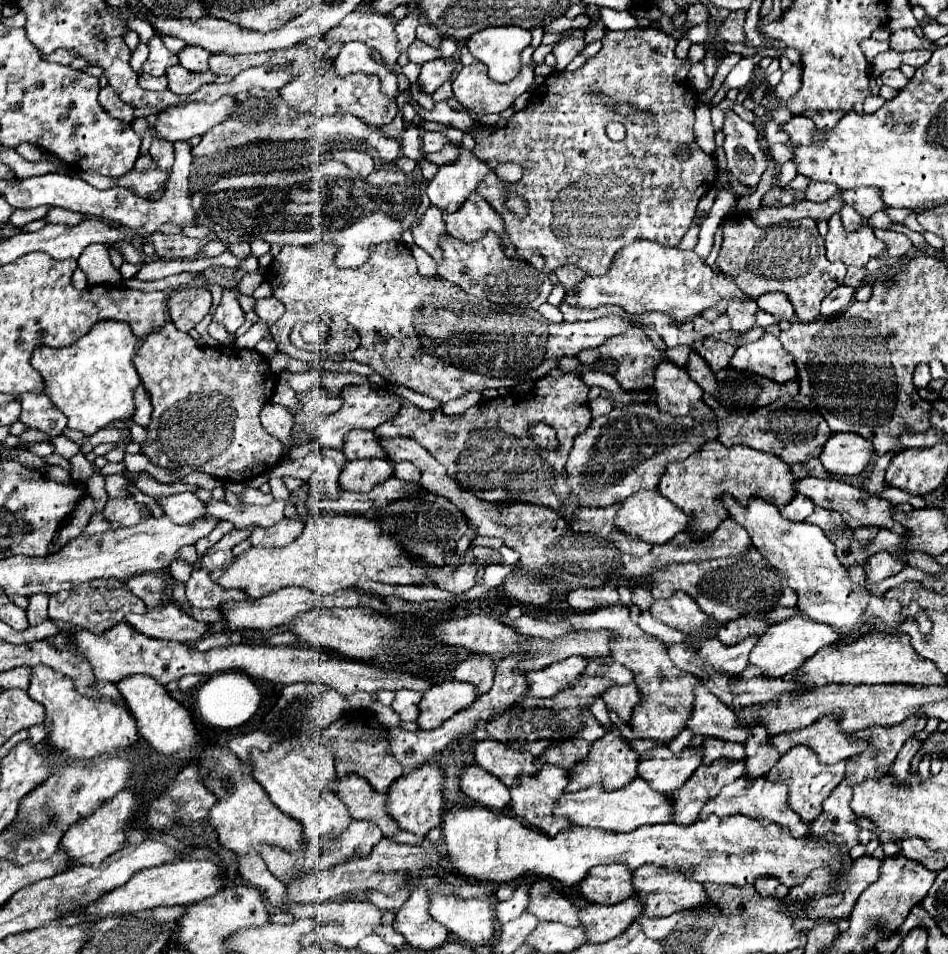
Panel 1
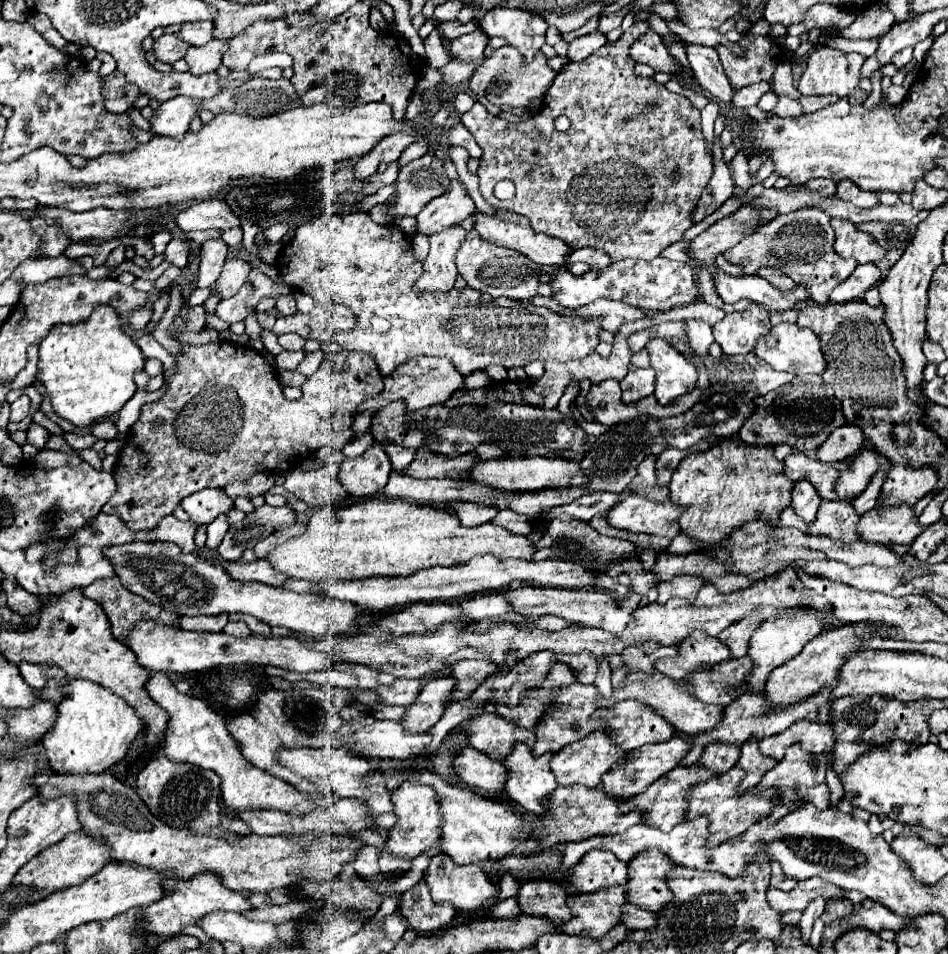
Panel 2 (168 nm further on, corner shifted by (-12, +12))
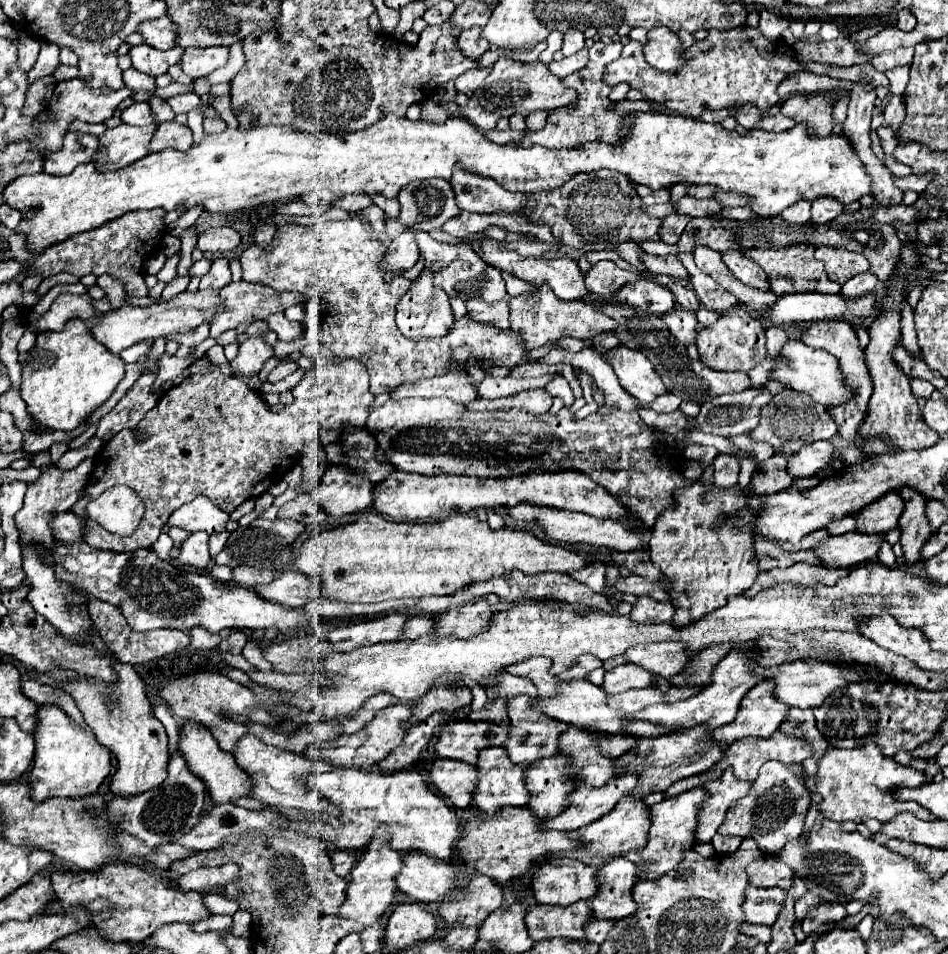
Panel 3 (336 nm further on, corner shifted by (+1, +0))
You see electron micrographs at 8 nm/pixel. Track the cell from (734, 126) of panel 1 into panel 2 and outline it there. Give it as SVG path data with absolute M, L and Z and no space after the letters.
M687 44L687 60L691 64L695 80L699 82L699 86L703 86L705 92L721 100L723 104L731 104L735 90L729 84L727 76L723 74L723 66L719 62L717 50L707 46Z

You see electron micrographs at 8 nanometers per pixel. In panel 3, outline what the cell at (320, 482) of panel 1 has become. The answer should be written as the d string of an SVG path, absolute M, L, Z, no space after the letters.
M300 494L298 498L286 502L280 510L278 510L278 518L290 518L302 524L324 524L326 522L326 514L318 508L318 504L314 502L312 494Z

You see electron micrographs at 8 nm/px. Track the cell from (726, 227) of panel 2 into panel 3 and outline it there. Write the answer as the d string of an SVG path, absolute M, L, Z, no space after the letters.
M642 252L640 256L640 262L652 272L652 274L668 274L668 276L672 276L672 278L676 278L676 280L686 280L686 276L688 276L688 272L684 270L684 266L682 266L682 262L674 256L674 254L668 254L668 256L652 256L652 254L646 254L646 252Z

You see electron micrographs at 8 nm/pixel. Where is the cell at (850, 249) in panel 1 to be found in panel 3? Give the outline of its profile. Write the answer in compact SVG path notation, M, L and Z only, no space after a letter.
M820 246L816 248L814 257L822 260L826 266L826 274L832 282L838 282L840 286L850 280L856 274L862 274L870 268L866 256L858 252L848 252L844 248L830 248L830 246Z

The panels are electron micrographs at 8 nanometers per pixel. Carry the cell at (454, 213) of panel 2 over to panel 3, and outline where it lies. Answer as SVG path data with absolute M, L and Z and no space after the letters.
M410 226L406 228L396 240L392 240L392 244L388 246L384 258L380 260L380 268L388 270L388 272L396 272L396 270L408 270L416 264L416 240L412 238L412 232L420 230L418 226Z

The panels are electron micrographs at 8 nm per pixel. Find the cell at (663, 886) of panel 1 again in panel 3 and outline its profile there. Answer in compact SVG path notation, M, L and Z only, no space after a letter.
M624 856L608 858L602 868L596 870L598 892L592 898L592 914L604 920L620 920L634 914L632 886L636 882L638 866Z

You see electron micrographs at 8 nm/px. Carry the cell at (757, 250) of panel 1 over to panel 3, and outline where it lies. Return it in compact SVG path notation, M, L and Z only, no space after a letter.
M796 244L782 250L748 250L746 254L752 256L752 260L764 268L764 272L768 274L768 280L774 280L774 284L770 286L778 296L788 292L822 292L822 294L840 292L840 286L828 280L824 272L824 264L814 258L812 244Z

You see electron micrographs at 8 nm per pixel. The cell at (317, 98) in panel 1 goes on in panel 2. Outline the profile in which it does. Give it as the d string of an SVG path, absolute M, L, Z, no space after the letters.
M365 2L355 4L355 8L349 8L343 16L337 16L335 20L311 22L311 14L303 14L303 16L287 16L283 20L273 20L273 22L255 22L251 28L227 40L227 46L229 50L223 54L223 64L229 70L245 70L251 58L265 54L267 50L287 52L293 58L293 70L295 70L291 84L295 86L305 106L327 102L337 108L353 108L367 102L385 102L393 108L395 120L403 120L403 114L409 104L409 96L413 94L415 82L423 66L423 61L411 51L411 46L400 33L393 32L387 35L385 30L379 32L371 28L369 6Z

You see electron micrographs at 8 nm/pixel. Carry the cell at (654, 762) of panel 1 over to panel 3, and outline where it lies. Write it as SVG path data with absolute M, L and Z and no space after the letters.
M626 774L620 778L612 778L610 784L604 784L602 788L590 788L588 784L578 786L576 792L568 796L568 808L560 816L542 824L542 828L572 832L598 820L600 816L610 812L616 802L620 802L620 798L632 792L636 780L638 778L634 774Z

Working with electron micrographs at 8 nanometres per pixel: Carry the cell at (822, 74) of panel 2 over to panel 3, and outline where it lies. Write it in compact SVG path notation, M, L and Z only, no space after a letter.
M790 96L782 102L780 112L798 124L806 124L812 136L828 136L832 132L832 98L830 96Z

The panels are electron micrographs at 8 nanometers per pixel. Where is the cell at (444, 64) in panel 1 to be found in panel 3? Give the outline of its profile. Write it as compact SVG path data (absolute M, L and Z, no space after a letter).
M468 28L462 32L460 36L460 48L462 52L466 52L466 56L470 56L472 60L480 60L484 52L488 52L488 40L482 38L482 28Z

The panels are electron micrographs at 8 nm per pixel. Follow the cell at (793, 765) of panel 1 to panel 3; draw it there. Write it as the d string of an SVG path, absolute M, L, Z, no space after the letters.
M766 762L760 772L758 772L758 778L752 782L752 788L750 792L740 798L736 804L732 804L726 812L726 820L724 824L718 828L720 834L724 836L740 836L740 838L754 838L758 848L766 854L778 854L782 852L782 848L790 842L790 840L796 840L800 834L802 834L802 826L804 826L804 818L806 818L806 812L812 804L812 798L810 794L806 792L804 788L804 782L802 778L798 776L802 770L800 764L782 764L782 762Z

